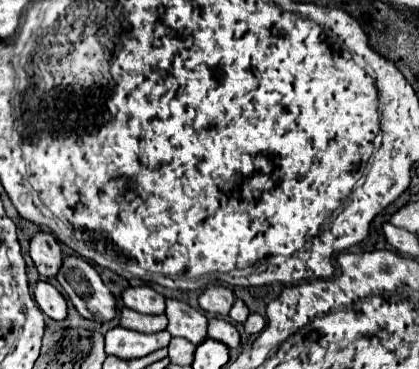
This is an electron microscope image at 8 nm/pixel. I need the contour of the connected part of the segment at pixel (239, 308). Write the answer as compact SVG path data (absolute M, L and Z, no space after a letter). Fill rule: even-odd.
M236 299L234 301L234 305L232 305L232 309L230 309L230 317L236 321L236 323L244 323L244 319L248 317L248 307L240 301L240 299Z

